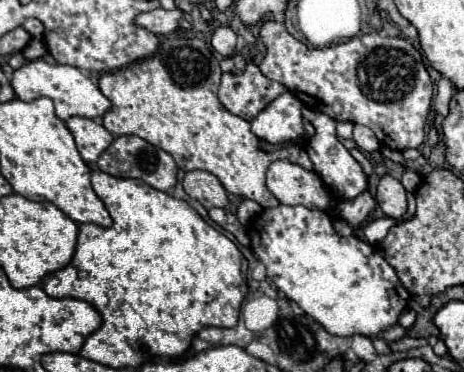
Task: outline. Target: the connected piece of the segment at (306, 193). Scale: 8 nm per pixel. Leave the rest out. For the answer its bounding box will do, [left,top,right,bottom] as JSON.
[266,159,336,215]

